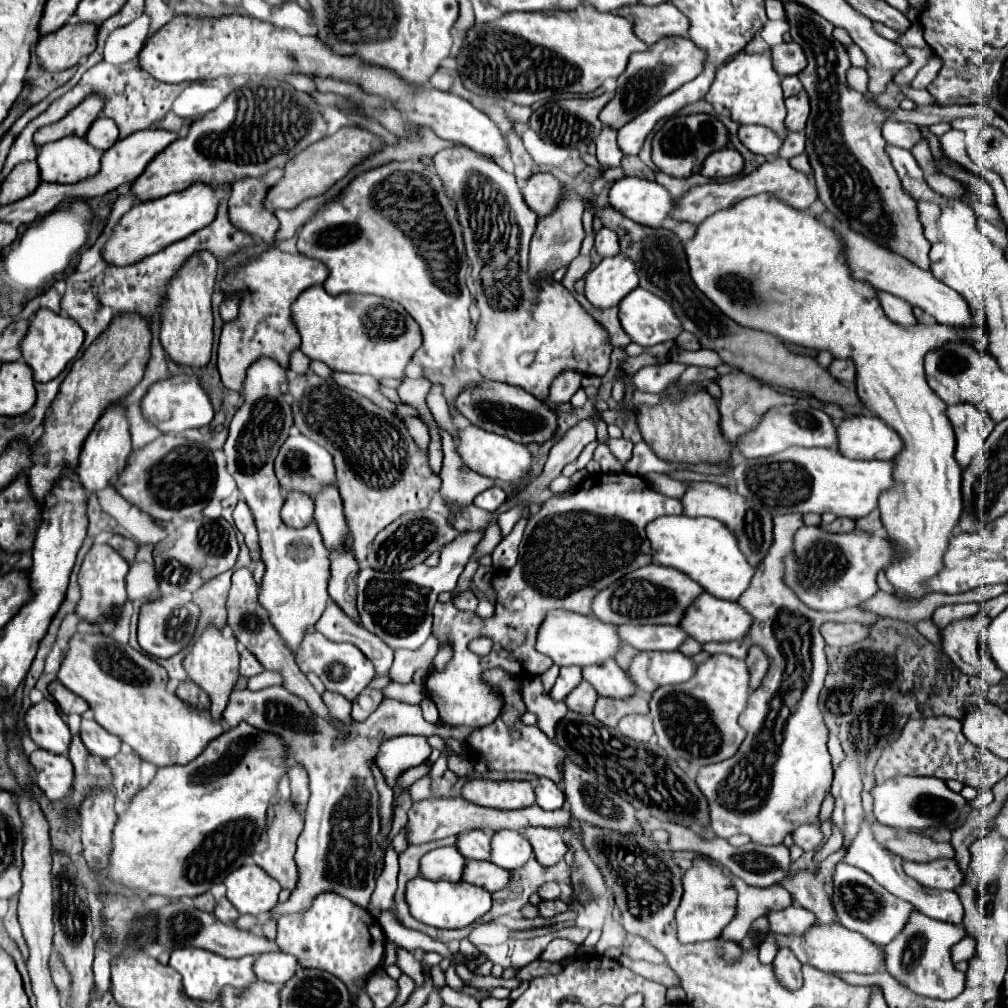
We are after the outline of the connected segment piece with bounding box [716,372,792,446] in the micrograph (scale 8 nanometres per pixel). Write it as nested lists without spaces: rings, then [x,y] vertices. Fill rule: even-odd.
[[[738,372],[738,374],[726,374],[716,378],[720,388],[722,388],[722,400],[720,400],[720,416],[722,416],[722,436],[734,446],[740,436],[748,434],[754,430],[760,422],[760,418],[770,410],[772,406],[782,406],[782,404],[792,404],[792,396],[780,394],[778,390],[760,384],[758,380]]]

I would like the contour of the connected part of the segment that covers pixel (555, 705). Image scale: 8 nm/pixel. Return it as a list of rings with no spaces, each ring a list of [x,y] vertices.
[[[526,676],[522,678],[522,696],[528,706],[528,712],[538,716],[538,728],[544,730],[550,738],[554,738],[556,722],[566,714],[564,700],[554,700],[550,692],[544,690],[540,676]]]

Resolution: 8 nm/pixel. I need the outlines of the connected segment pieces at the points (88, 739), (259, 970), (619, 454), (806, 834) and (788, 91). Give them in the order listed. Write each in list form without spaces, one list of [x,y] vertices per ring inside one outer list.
[[[82,720],[80,726],[80,736],[84,740],[84,746],[98,758],[108,760],[114,758],[120,752],[122,740],[114,734],[110,734],[108,730],[104,730],[100,724],[96,724],[94,720]]]
[[[268,952],[256,956],[256,976],[276,986],[286,984],[298,970],[298,960],[292,954]]]
[[[623,437],[621,438],[608,438],[607,444],[610,447],[611,452],[622,462],[625,467],[626,462],[631,458],[633,443]]]
[[[802,824],[802,826],[798,826],[798,828],[794,830],[792,838],[794,838],[794,842],[796,842],[802,850],[812,850],[812,848],[816,848],[816,846],[820,844],[822,832],[820,832],[820,828],[814,826],[814,824]]]
[[[786,76],[782,80],[782,90],[784,90],[784,98],[794,96],[794,94],[802,92],[802,82],[798,80],[798,76]]]

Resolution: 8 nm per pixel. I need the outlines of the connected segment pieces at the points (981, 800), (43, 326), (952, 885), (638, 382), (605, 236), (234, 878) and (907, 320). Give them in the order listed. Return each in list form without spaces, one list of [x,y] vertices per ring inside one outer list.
[[[991,789],[978,790],[976,798],[969,802],[969,805],[973,809],[973,813],[979,812],[979,810],[994,801],[994,794]]]
[[[38,310],[34,320],[30,322],[24,344],[20,344],[20,350],[22,350],[22,358],[34,372],[34,380],[50,382],[60,372],[64,372],[70,360],[76,358],[76,354],[82,348],[82,342],[84,342],[84,332],[78,322],[74,322],[64,314],[54,314],[52,310]]]
[[[956,860],[952,862],[904,862],[902,864],[906,874],[914,880],[918,880],[924,888],[934,888],[934,890],[956,890],[964,878],[962,872],[956,866]]]
[[[668,362],[664,366],[642,366],[634,374],[634,388],[642,392],[662,392],[684,370],[686,370],[684,364],[674,362]]]
[[[602,226],[598,232],[596,232],[596,246],[598,254],[602,258],[608,258],[612,254],[618,254],[620,252],[620,246],[618,246],[618,234],[606,226]]]
[[[254,863],[248,866],[240,866],[232,874],[224,878],[224,884],[228,888],[226,898],[238,908],[240,914],[268,914],[272,906],[278,902],[280,884],[264,874],[262,868]]]
[[[878,292],[878,298],[880,298],[880,304],[882,304],[886,316],[892,322],[896,322],[900,326],[906,326],[906,328],[918,324],[914,314],[912,314],[912,306],[908,302],[904,302],[902,298],[896,298],[896,296],[884,294],[884,292]]]

